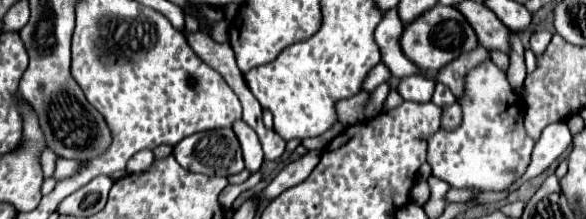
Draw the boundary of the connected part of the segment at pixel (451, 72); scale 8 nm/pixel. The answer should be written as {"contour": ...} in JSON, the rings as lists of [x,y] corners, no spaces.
{"contour":[[[477,47],[477,49],[473,49],[473,51],[467,53],[467,55],[459,55],[453,63],[449,63],[447,67],[443,67],[443,69],[435,75],[435,79],[437,79],[439,83],[447,85],[447,87],[453,91],[453,95],[455,95],[457,99],[461,99],[461,97],[463,97],[463,87],[465,87],[467,71],[475,69],[479,63],[485,63],[485,61],[489,61],[489,51],[487,51],[485,47]]]}

